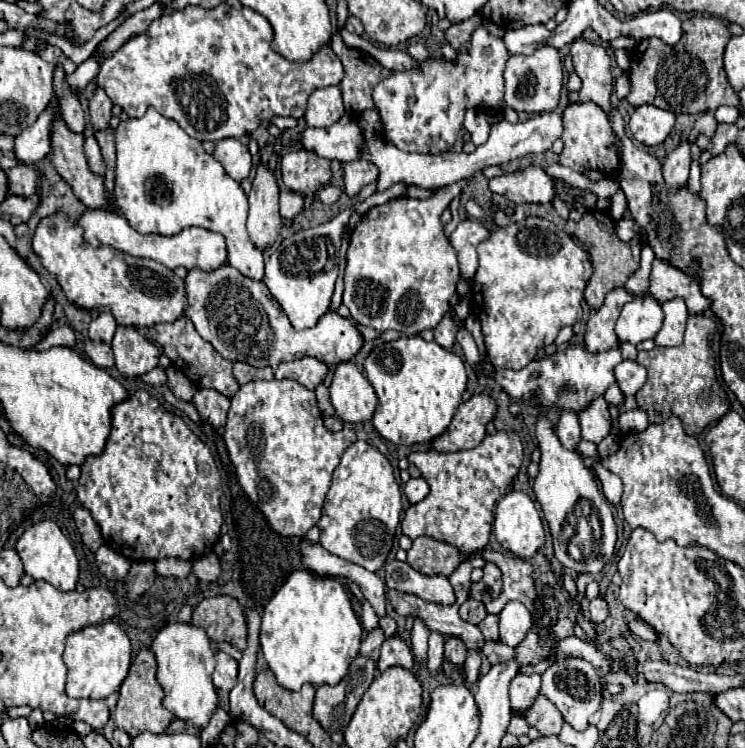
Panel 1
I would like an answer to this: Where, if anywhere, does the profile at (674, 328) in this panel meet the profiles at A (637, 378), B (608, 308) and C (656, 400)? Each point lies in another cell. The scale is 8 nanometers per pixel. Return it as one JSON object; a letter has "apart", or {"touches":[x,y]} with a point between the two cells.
{"A":"apart","B":"apart","C":{"touches":[682,340]}}

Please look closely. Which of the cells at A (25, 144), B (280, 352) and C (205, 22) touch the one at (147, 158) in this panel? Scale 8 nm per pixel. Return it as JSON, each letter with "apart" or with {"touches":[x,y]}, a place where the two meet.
{"A":"apart","B":{"touches":[242,273]},"C":{"touches":[170,119]}}

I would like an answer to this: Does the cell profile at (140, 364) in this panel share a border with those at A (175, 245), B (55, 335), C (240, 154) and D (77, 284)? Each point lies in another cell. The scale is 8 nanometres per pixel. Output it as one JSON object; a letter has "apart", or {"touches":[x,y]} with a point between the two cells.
{"A":"apart","B":"apart","C":"apart","D":{"touches":[132,325]}}

